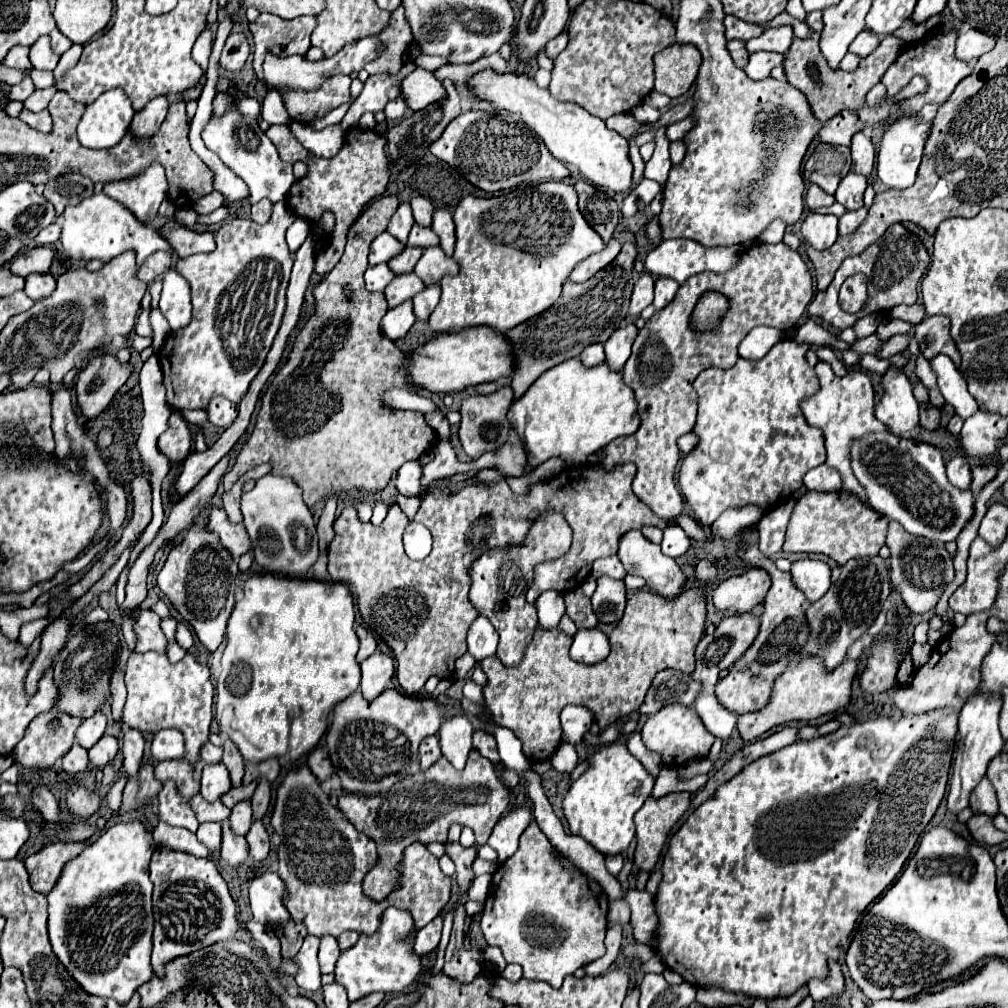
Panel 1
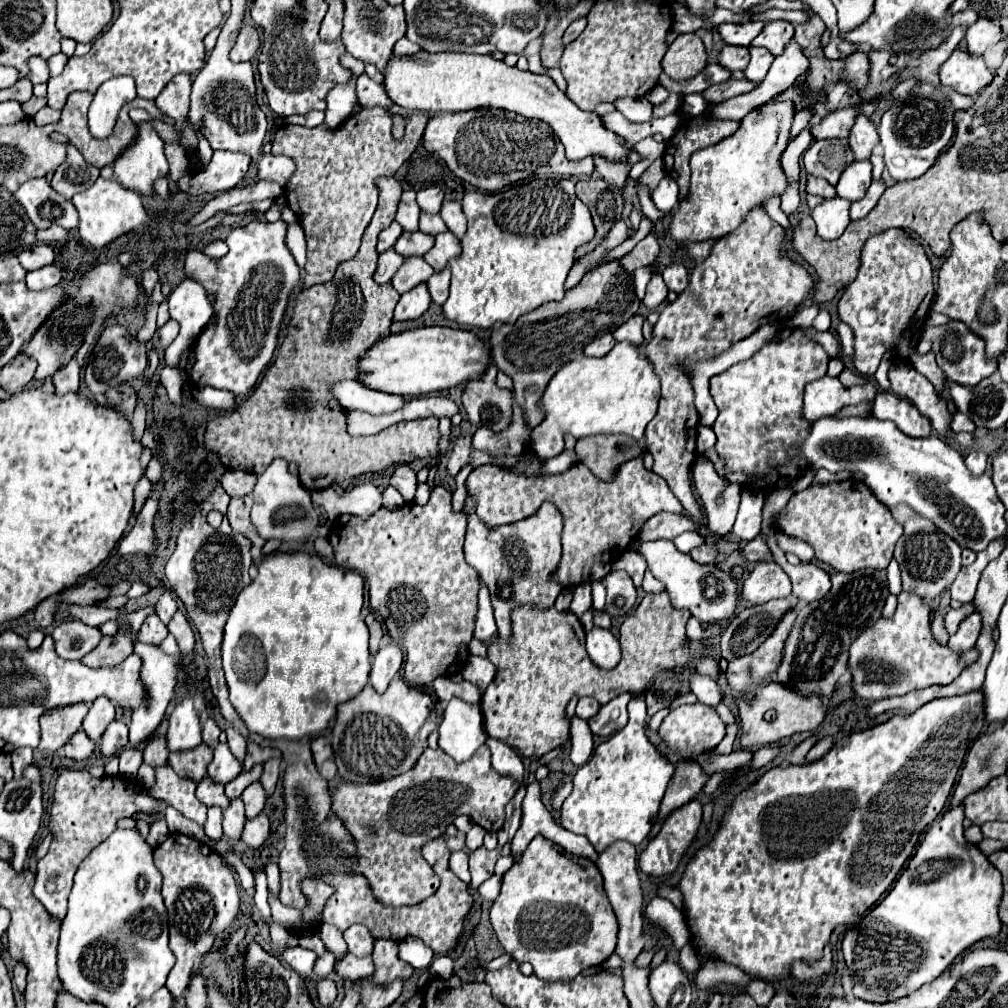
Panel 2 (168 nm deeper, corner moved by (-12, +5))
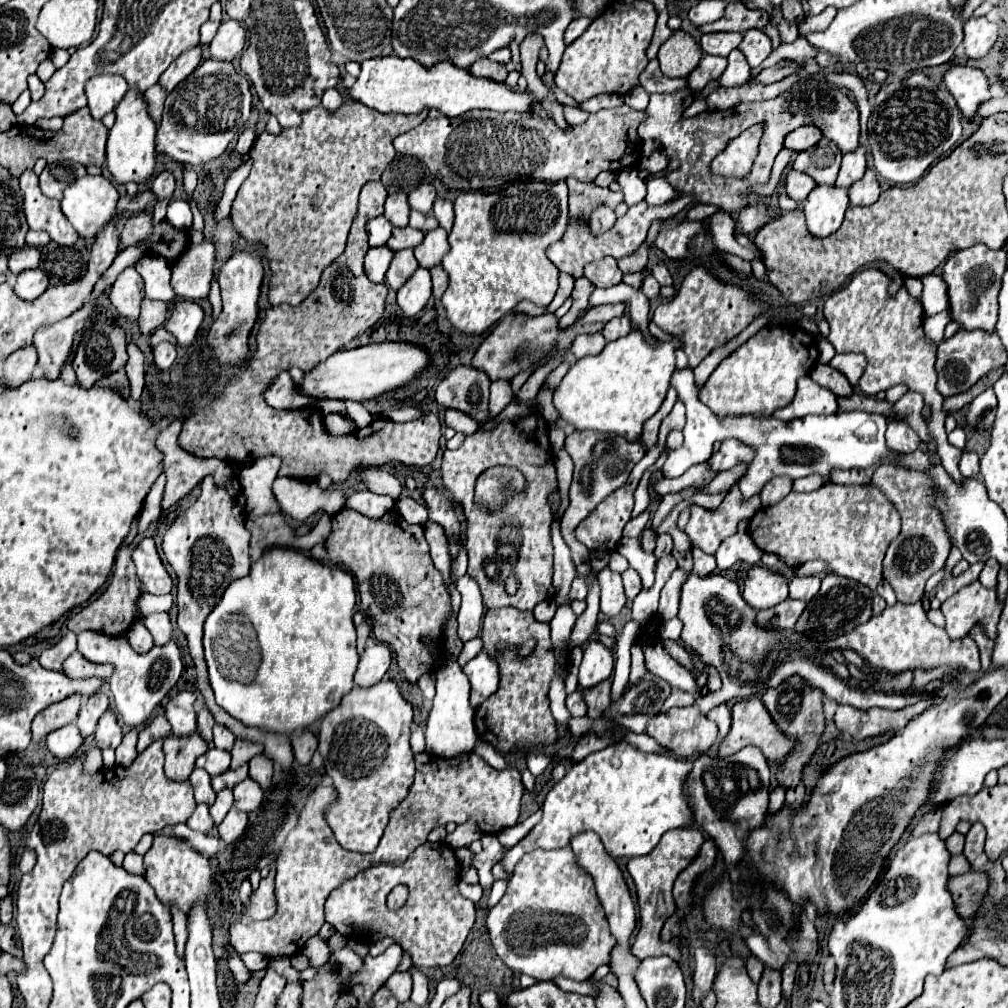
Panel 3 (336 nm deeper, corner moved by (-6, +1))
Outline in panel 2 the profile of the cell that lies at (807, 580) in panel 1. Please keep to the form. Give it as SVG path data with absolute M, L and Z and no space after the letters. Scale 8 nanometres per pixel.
M770 535L767 544L773 555L774 561L784 569L784 573L792 581L792 595L798 597L804 603L822 599L830 591L830 575L820 569L814 563L800 563L800 565L790 565L785 553L778 547L774 535Z

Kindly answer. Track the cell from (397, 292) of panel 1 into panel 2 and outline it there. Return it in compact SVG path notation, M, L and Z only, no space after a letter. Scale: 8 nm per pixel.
M412 257L412 259L404 259L402 267L396 271L396 275L392 277L392 285L398 293L406 293L412 287L416 287L422 281L428 281L432 277L434 269L422 259L422 257Z

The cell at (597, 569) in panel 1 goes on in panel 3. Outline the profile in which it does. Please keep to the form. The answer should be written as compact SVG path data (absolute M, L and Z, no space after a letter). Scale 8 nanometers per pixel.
M628 567L624 573L622 573L622 579L624 579L624 591L626 591L626 597L628 599L634 599L640 589L642 589L642 583L640 583L640 575L636 573L636 569Z

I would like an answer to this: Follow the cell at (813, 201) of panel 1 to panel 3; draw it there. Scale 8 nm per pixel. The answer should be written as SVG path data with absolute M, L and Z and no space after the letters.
M790 171L786 177L786 193L796 199L796 201L806 201L806 197L810 195L810 191L816 187L814 179L810 179L808 175L802 175L798 171Z

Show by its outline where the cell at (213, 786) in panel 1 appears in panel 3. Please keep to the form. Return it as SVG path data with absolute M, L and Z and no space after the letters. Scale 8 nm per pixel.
M210 747L204 755L198 757L196 767L208 771L212 777L222 775L224 771L230 769L230 753L222 751L222 749L216 749L216 747Z

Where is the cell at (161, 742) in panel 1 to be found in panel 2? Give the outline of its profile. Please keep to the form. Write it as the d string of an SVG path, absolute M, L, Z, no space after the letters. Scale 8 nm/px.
M184 697L170 713L166 737L170 751L188 751L202 743L200 715L194 709L192 697Z

